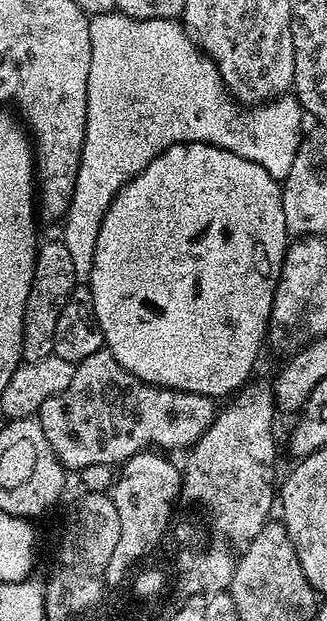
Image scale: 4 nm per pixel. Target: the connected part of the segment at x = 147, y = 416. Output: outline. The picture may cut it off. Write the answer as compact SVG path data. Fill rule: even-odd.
M109 350L88 354L78 363L72 374L72 382L60 390L44 406L40 406L36 419L44 426L44 438L52 446L56 458L63 469L79 470L92 463L121 465L138 452L150 447L189 449L208 430L216 415L215 401L209 396L195 392L175 392L173 388L160 388L156 384L145 384L136 374L132 374Z

